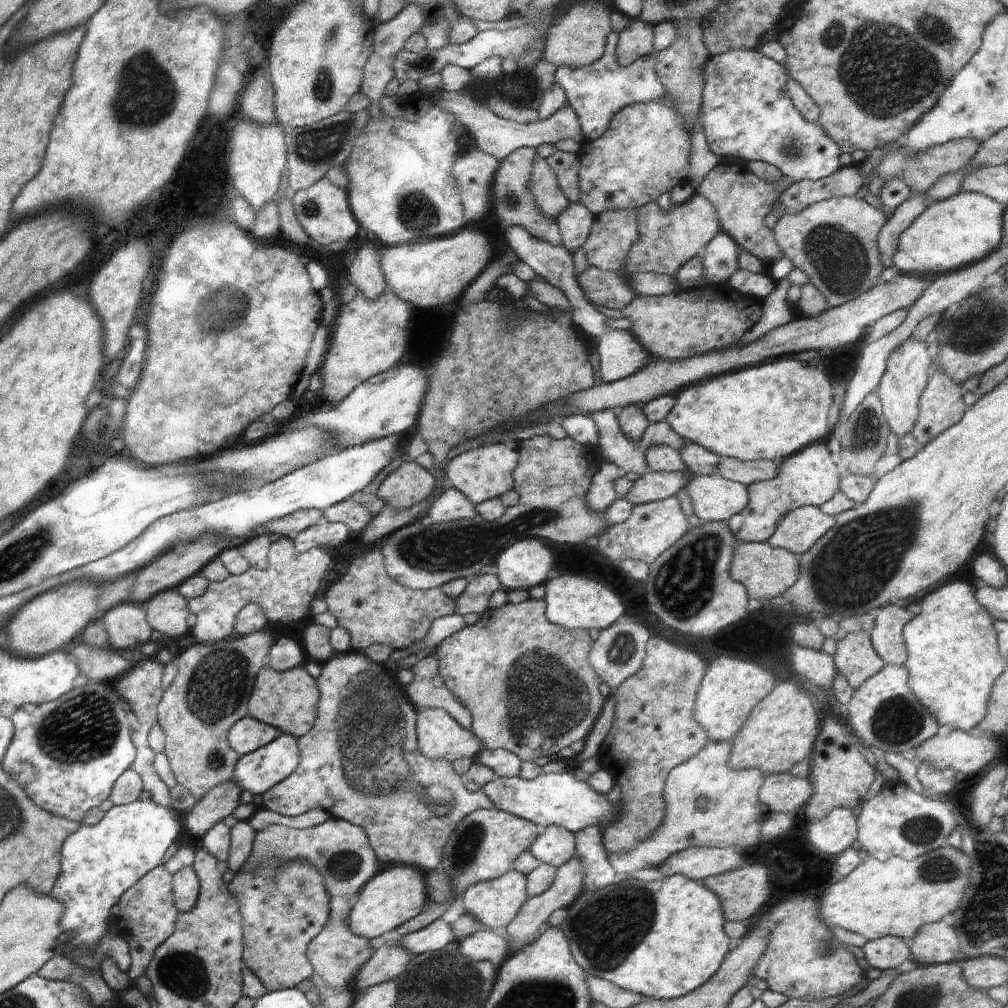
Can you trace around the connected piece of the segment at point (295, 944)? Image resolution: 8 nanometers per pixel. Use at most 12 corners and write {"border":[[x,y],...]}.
{"border":[[306,859],[242,865],[227,884],[243,964],[270,991],[310,978],[330,922]]}

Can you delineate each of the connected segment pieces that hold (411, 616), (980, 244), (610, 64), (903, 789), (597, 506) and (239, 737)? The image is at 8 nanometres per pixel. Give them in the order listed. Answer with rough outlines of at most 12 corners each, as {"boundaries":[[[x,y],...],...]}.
{"boundaries":[[[380,549],[322,594],[360,652],[405,655],[454,615],[441,587],[413,589]],[[960,189],[899,236],[892,265],[933,278],[987,257],[1005,207]],[[619,33],[592,64],[561,66],[566,93],[587,140],[615,112],[661,99],[653,50],[619,63]],[[887,782],[857,816],[870,857],[912,860],[947,846],[947,798]],[[600,464],[585,503],[602,515],[618,498],[615,482],[624,473]],[[250,714],[232,729],[240,758],[284,732]]]}

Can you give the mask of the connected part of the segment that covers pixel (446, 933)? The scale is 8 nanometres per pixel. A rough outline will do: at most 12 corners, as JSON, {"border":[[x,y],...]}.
{"border":[[442,917],[398,940],[414,955],[445,950],[456,940]]}

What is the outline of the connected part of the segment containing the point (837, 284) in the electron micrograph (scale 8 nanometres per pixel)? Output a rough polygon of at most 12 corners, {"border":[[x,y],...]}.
{"border":[[831,197],[784,214],[783,254],[831,307],[878,284],[884,212]]}

